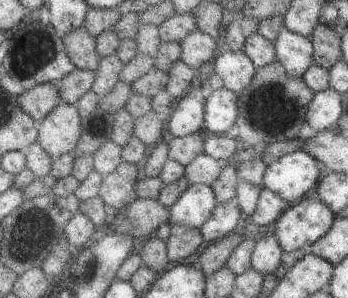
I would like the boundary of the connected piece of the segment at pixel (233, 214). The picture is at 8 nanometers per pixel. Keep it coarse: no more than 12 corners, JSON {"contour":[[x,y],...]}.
{"contour":[[233,199],[216,203],[199,231],[215,241],[245,227],[245,218]]}

